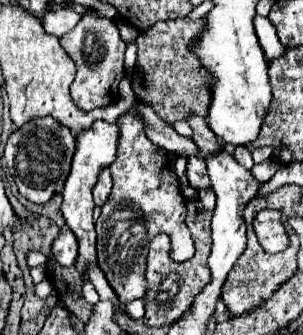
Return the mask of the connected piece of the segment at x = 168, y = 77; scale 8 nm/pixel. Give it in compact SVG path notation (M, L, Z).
M158 21L148 31L140 33L138 43L138 61L132 77L132 89L142 103L150 105L166 123L174 123L186 119L186 113L198 113L206 117L206 105L210 97L206 95L206 85L200 83L198 77L198 61L188 51L190 37L202 29L202 21Z

